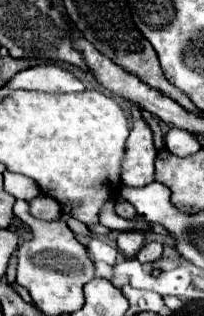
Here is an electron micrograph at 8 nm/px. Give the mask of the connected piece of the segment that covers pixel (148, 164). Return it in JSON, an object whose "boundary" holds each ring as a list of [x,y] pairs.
{"boundary":[[[141,115],[133,117],[131,135],[127,139],[127,149],[123,155],[121,183],[129,187],[143,187],[155,181],[153,161],[157,149],[153,145],[153,133]]]}

